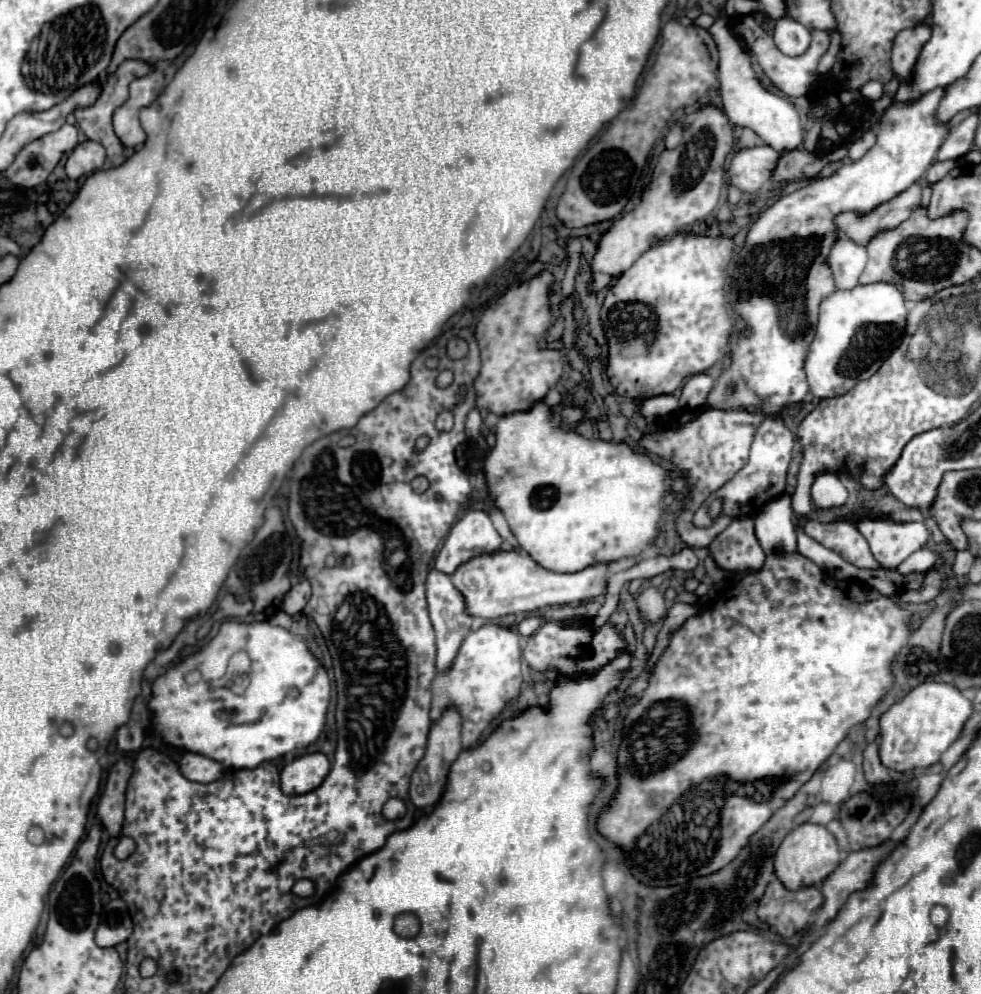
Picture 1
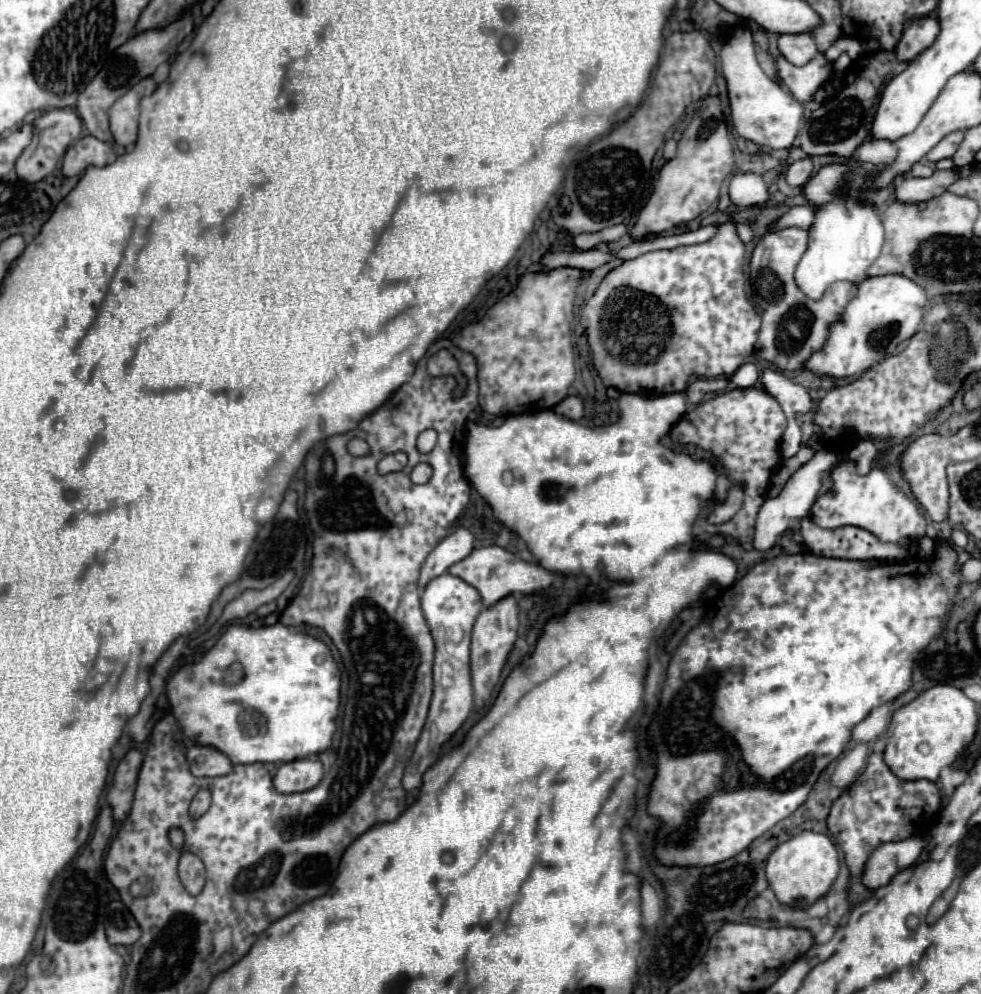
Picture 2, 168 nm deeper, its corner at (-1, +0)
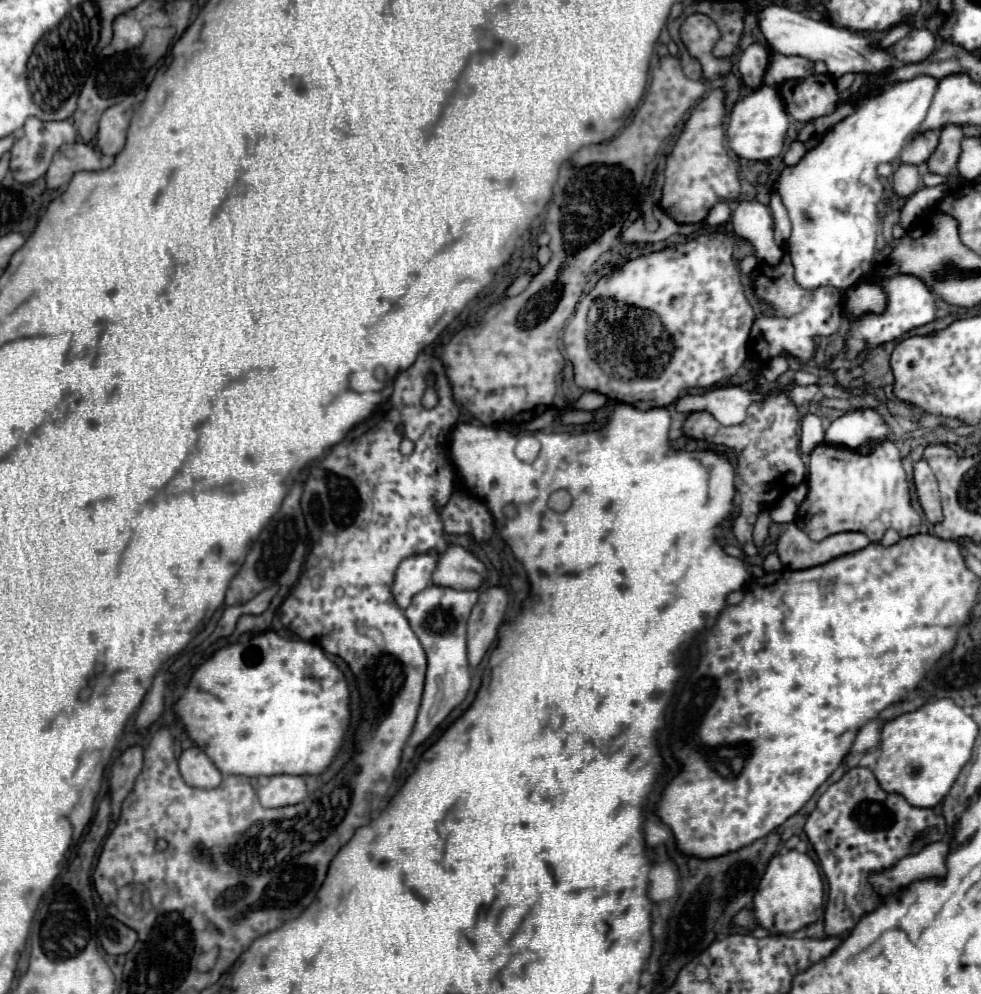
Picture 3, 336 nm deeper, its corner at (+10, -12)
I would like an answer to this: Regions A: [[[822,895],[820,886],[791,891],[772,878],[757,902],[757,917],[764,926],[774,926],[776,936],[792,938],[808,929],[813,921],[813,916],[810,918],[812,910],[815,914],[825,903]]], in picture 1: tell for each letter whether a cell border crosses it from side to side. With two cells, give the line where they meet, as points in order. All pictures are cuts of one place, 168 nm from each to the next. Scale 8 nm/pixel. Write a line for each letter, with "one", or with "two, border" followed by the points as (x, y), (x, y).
A: one

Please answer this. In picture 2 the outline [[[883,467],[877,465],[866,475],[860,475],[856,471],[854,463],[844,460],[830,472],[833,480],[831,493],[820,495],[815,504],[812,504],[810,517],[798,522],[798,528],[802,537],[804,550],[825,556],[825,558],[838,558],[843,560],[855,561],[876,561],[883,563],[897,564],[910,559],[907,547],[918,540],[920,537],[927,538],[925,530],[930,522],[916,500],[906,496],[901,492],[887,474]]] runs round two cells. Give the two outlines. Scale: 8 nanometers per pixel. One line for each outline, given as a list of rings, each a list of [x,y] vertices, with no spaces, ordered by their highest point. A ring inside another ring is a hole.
[[[844,460],[830,472],[833,480],[831,493],[820,495],[810,510],[810,520],[825,529],[840,526],[858,526],[874,534],[879,541],[897,544],[902,548],[909,547],[920,537],[927,538],[925,530],[930,522],[916,500],[901,492],[883,467],[877,465],[866,475],[856,471],[854,463]]]
[[[805,517],[805,519],[798,522],[798,528],[803,540],[801,545],[804,550],[811,552],[811,554],[816,554],[817,556],[843,560],[876,561],[891,564],[897,564],[897,562],[910,559],[907,547],[902,548],[897,544],[881,542],[874,534],[858,526],[848,525],[834,529],[825,529],[817,526],[817,523],[813,523],[810,517]]]

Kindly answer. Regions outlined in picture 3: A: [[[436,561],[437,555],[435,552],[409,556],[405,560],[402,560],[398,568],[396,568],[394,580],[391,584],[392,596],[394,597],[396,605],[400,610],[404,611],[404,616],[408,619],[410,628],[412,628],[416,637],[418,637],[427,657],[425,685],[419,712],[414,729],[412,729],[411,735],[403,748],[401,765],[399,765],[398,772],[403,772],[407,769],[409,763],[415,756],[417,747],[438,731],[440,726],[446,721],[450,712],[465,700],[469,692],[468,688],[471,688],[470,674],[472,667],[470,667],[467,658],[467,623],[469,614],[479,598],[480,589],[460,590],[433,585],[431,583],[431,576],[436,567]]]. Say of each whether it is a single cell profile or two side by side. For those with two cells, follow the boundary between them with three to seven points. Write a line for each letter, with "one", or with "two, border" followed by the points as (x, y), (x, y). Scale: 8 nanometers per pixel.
A: two, border (431, 584), (418, 591), (411, 598), (404, 611)

